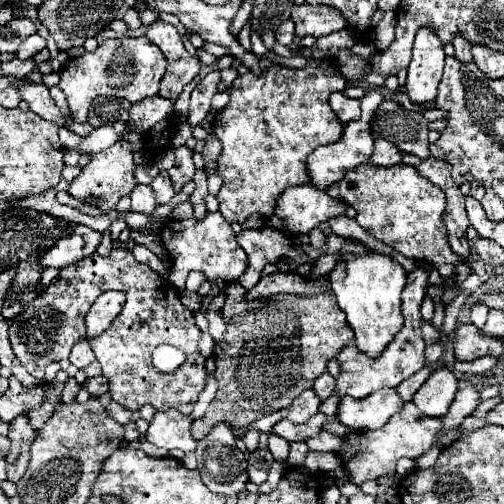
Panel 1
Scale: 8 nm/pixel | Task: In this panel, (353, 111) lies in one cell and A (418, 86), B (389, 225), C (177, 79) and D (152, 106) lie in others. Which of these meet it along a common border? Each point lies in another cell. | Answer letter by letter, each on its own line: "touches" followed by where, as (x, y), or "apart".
A: apart
B: apart
C: apart
D: apart

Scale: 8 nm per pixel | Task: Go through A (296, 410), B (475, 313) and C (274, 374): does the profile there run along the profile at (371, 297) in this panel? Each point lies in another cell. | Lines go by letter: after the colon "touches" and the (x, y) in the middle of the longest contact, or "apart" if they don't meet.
A: apart
B: apart
C: touches (344, 314)

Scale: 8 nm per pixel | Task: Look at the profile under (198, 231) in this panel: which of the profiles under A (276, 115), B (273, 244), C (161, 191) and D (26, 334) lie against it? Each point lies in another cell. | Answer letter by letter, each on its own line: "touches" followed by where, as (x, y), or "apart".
A: touches (224, 218)
B: touches (245, 255)
C: apart
D: touches (173, 284)

